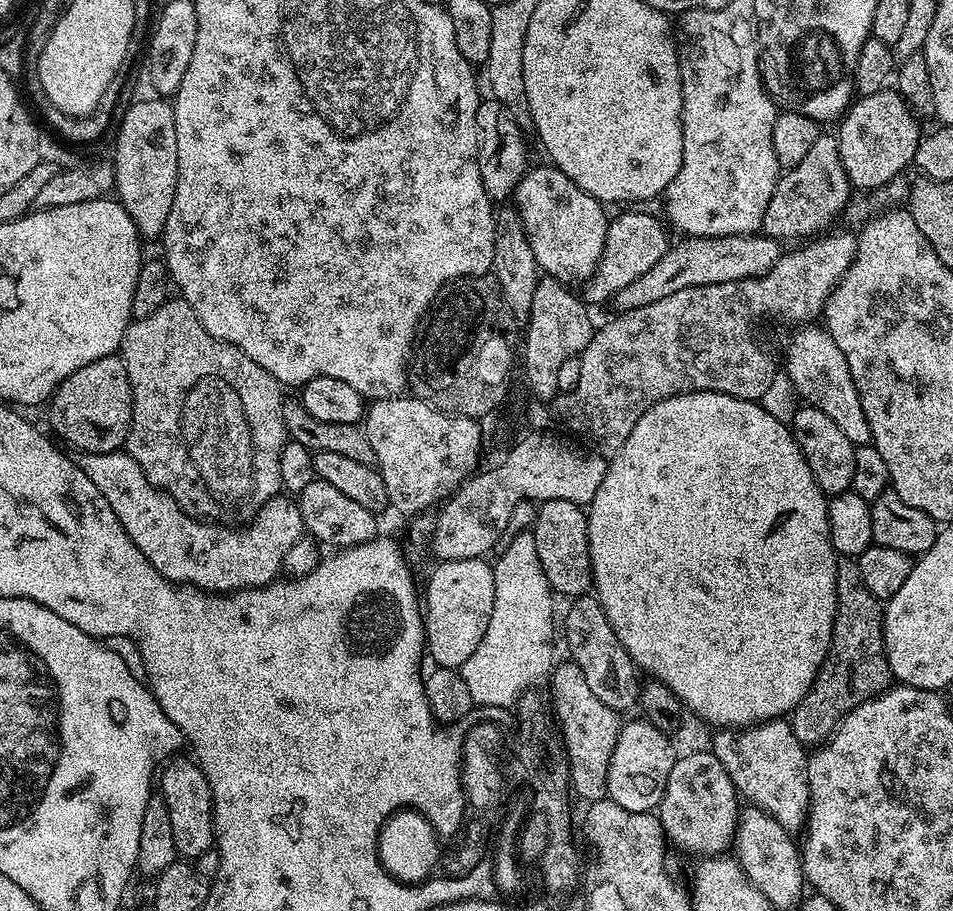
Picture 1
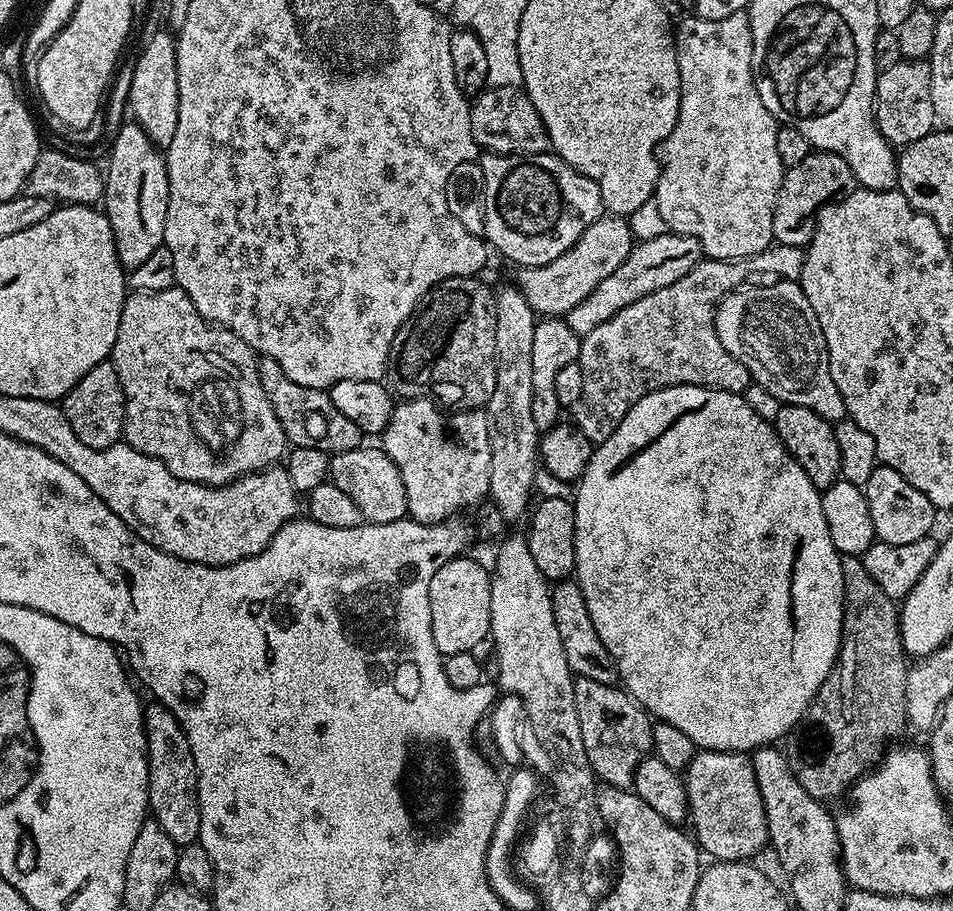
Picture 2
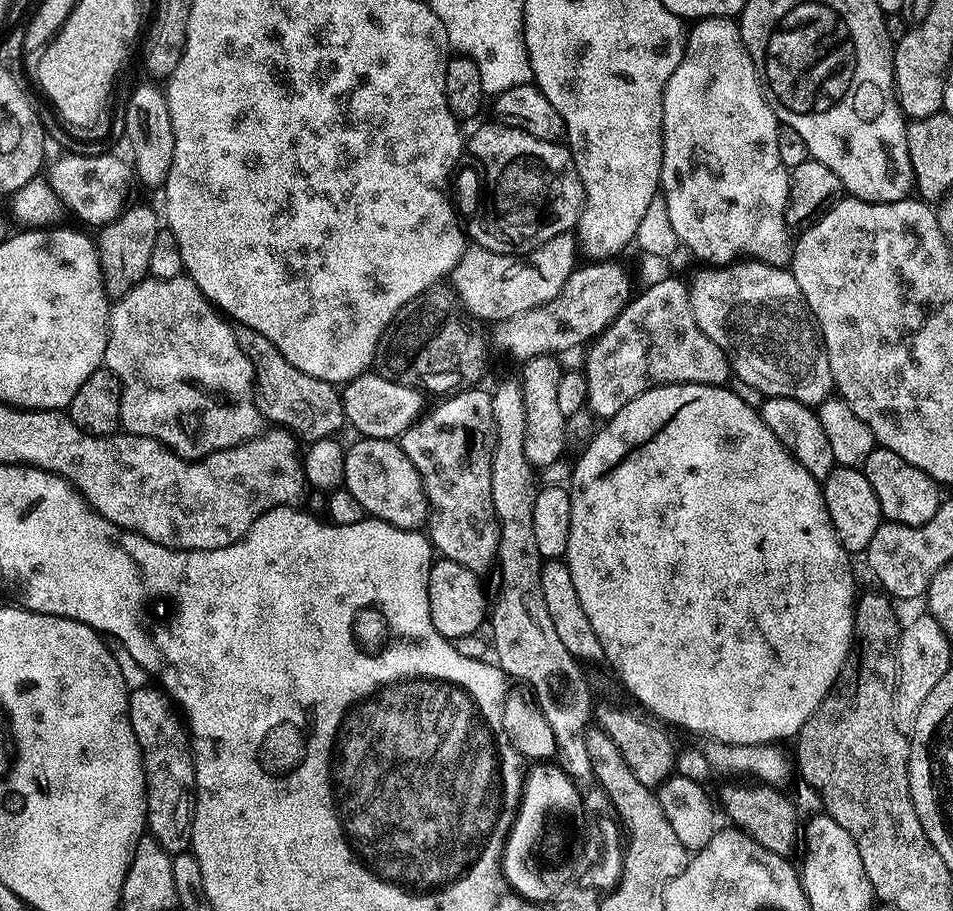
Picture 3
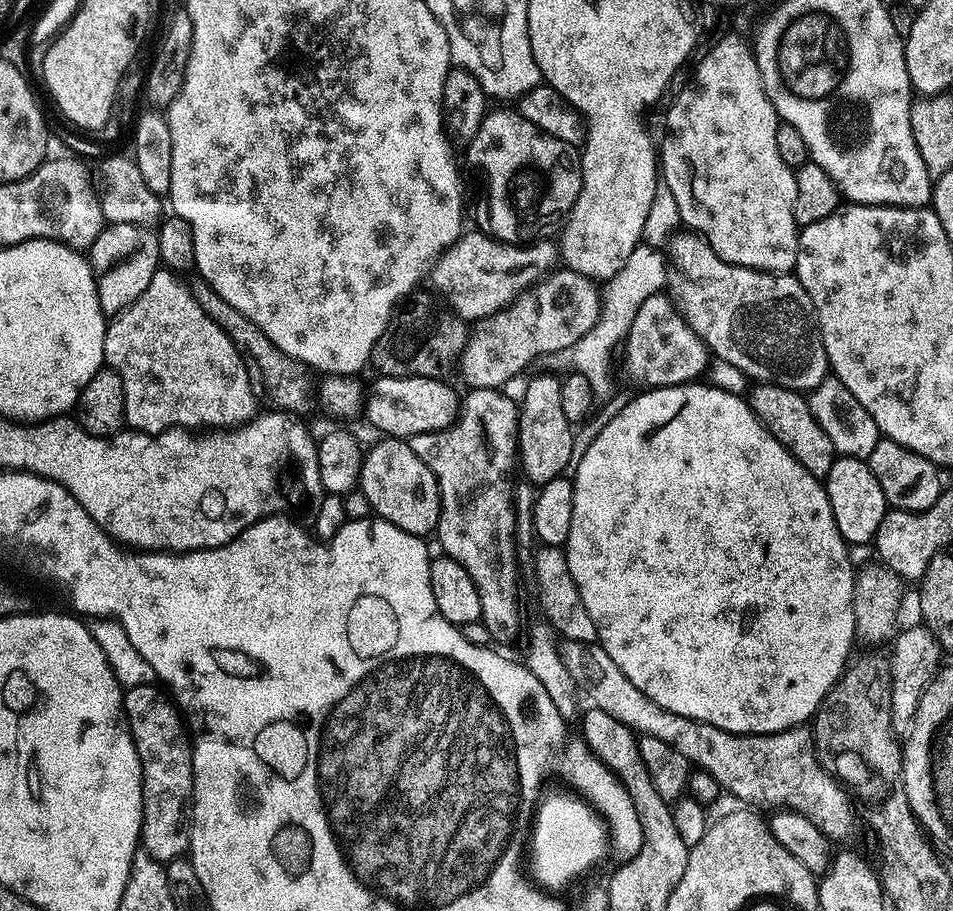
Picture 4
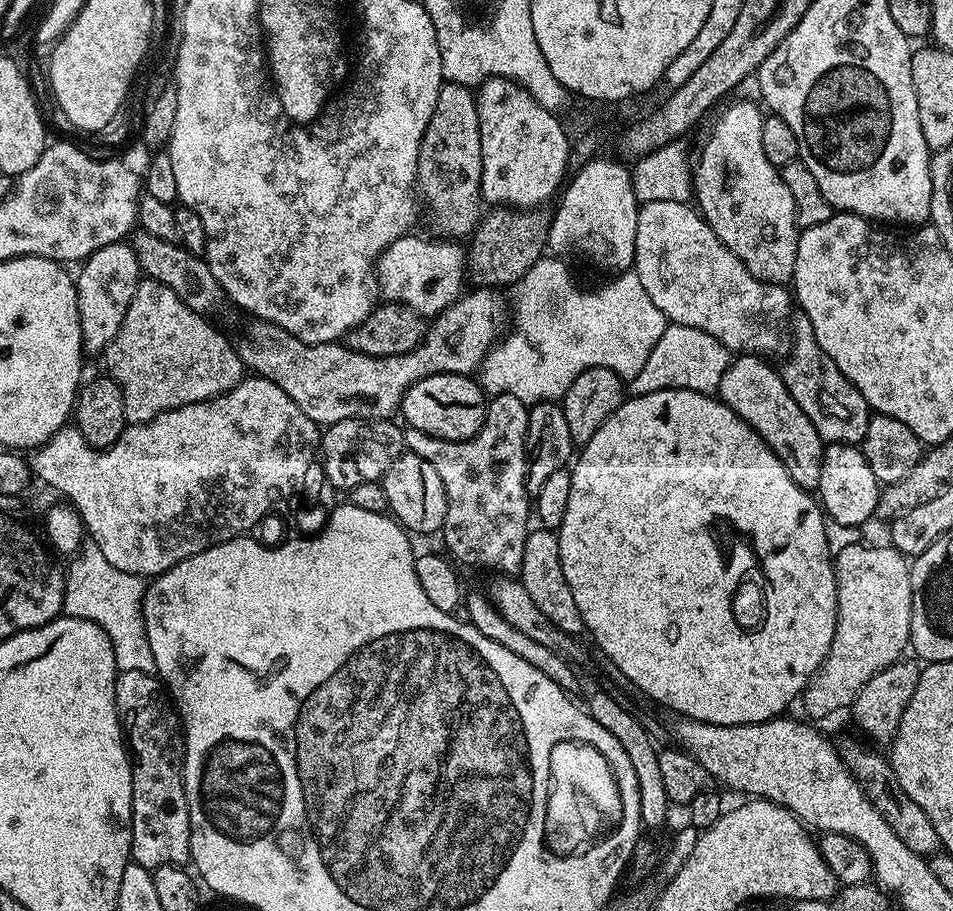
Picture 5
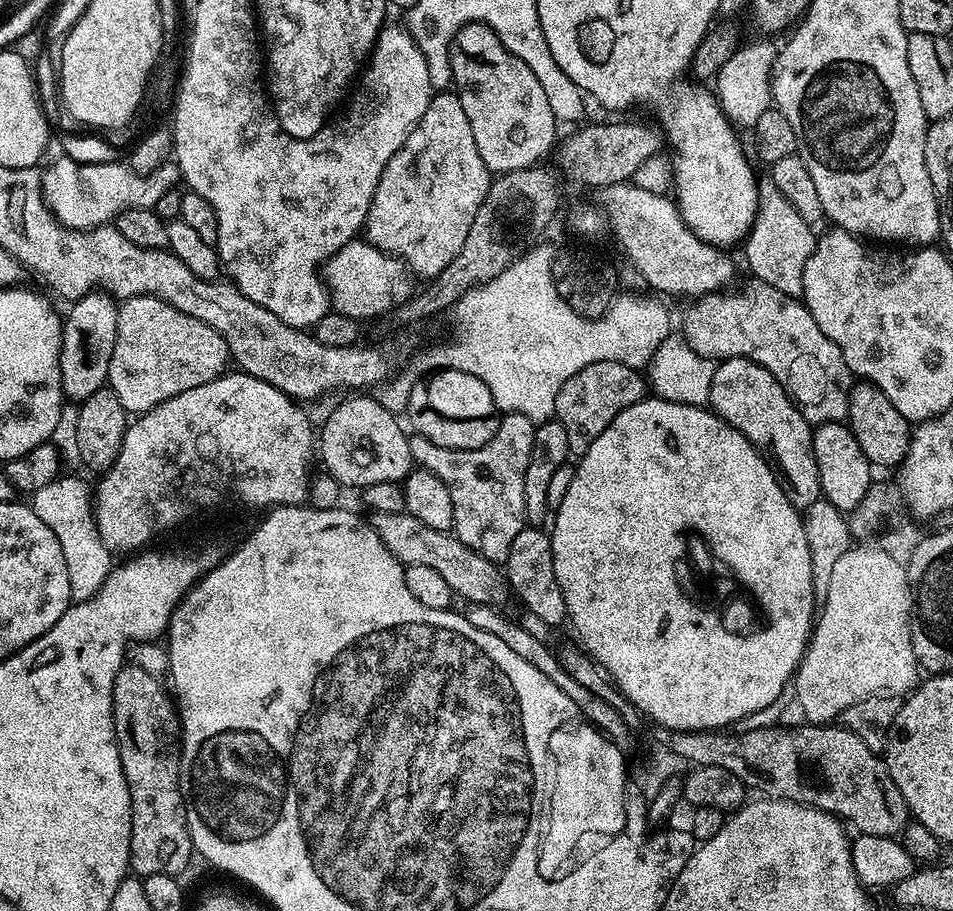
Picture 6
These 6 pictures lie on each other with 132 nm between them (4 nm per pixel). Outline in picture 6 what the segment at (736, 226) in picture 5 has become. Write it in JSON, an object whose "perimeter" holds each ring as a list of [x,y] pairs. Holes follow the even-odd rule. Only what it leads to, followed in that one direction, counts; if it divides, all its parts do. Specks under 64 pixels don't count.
{"perimeter":[[[771,182],[760,184],[760,211],[755,215],[752,228],[742,244],[751,275],[766,286],[774,286],[774,290],[782,290],[782,294],[803,297],[802,274],[818,239],[813,225],[798,218],[794,206],[778,194]]]}

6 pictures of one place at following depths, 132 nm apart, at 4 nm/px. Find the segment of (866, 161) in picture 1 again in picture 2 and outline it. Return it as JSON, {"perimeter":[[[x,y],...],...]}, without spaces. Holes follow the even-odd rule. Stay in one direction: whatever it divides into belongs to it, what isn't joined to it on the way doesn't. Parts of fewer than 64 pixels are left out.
{"perimeter":[[[900,59],[876,78],[876,125],[889,144],[907,146],[926,138],[937,127],[934,102],[930,98],[932,65],[924,60]]]}

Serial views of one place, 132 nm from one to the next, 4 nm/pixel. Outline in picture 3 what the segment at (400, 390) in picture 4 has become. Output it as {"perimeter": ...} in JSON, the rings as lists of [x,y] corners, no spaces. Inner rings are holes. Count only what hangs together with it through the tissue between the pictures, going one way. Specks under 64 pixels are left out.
{"perimeter":[[[369,370],[343,385],[344,419],[360,431],[357,433],[361,437],[396,440],[421,415],[425,407],[423,398],[421,389],[395,384]]]}

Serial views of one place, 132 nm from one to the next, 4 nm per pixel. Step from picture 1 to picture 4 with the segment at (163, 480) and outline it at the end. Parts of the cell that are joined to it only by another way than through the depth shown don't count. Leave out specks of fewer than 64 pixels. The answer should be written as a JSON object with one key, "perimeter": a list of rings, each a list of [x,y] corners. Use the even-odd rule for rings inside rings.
{"perimeter":[[[158,270],[154,274],[154,278],[150,278],[150,286],[146,286],[146,290],[142,290],[142,294],[138,294],[138,298],[129,308],[125,308],[119,316],[115,317],[106,330],[104,363],[122,378],[122,386],[124,387],[124,423],[129,429],[137,432],[155,434],[164,432],[173,426],[189,430],[195,429],[197,426],[239,426],[244,424],[245,421],[251,420],[258,412],[258,407],[256,408],[258,397],[252,390],[252,384],[248,380],[248,367],[244,365],[244,359],[240,357],[240,352],[234,346],[234,342],[230,342],[228,335],[212,321],[210,314],[206,314],[206,310],[202,310],[202,306],[198,306],[191,287],[187,283],[183,284],[180,280],[183,279],[177,273]]]}

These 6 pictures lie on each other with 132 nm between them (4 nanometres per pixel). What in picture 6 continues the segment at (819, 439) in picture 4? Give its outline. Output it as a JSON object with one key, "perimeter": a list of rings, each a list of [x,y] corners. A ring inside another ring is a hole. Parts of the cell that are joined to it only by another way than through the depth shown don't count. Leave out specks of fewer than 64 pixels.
{"perimeter":[[[746,358],[719,361],[714,382],[710,382],[708,404],[711,411],[734,426],[734,430],[741,432],[775,465],[795,508],[805,510],[815,500],[821,499],[818,462],[814,458],[812,445],[813,425],[793,404],[787,390],[780,385],[778,378],[774,378],[774,374],[770,374],[770,370]]]}

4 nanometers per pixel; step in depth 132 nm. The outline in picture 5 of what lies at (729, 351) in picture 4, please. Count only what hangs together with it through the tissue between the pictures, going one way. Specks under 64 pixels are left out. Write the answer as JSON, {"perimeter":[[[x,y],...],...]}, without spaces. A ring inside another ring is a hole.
{"perimeter":[[[649,200],[638,214],[634,271],[650,298],[671,323],[694,326],[722,342],[733,353],[768,354],[784,344],[787,320],[792,316],[794,296],[780,282],[761,280],[721,241],[716,229],[691,203],[679,200]]]}

